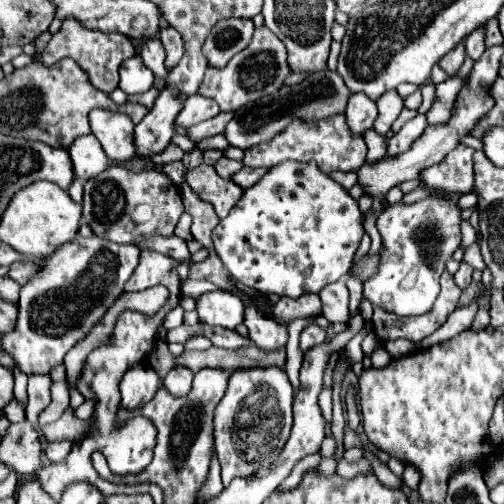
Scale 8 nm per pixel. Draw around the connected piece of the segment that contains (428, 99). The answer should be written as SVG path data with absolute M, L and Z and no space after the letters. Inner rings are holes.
M424 84L424 86L420 86L420 90L422 90L422 104L418 108L418 114L424 114L434 100L434 84Z

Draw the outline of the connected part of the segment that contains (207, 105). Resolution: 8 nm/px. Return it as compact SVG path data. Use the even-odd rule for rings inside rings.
M196 94L184 102L184 108L180 110L176 124L190 128L190 126L200 124L208 118L214 118L218 112L220 112L220 106L216 106L216 102L212 98L204 98L204 96Z

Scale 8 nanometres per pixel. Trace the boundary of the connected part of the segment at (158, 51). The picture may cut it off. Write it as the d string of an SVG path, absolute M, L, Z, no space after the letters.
M158 38L148 40L148 42L142 46L140 56L142 56L144 64L154 72L154 76L158 76L158 78L166 78L166 76L168 76L168 70L166 70L166 66L164 66L166 52L164 52L164 46L160 44Z

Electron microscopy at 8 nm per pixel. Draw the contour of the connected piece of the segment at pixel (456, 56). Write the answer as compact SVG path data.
M458 44L452 52L448 52L442 60L440 60L440 66L448 72L448 74L454 74L460 66L462 66L462 62L464 62L464 58L466 58L466 50L464 50L464 44Z

